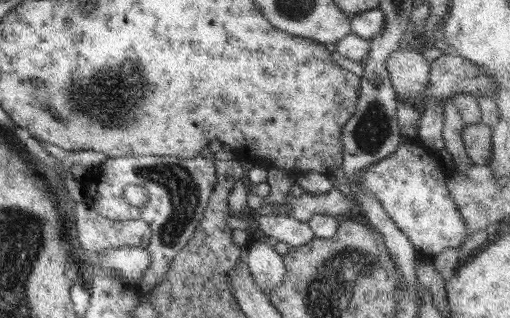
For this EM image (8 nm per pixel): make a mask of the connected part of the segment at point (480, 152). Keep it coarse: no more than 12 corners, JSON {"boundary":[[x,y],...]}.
{"boundary":[[467,124],[466,155],[478,165],[492,161],[492,128]]}

